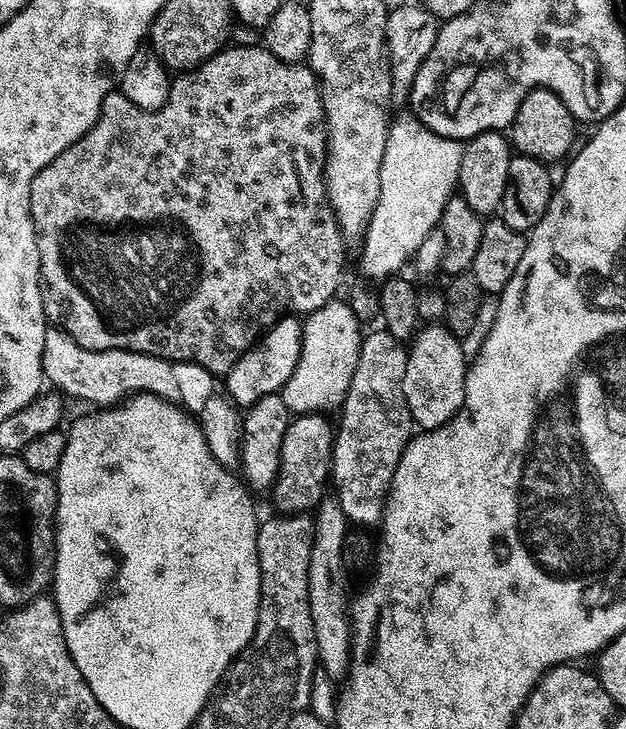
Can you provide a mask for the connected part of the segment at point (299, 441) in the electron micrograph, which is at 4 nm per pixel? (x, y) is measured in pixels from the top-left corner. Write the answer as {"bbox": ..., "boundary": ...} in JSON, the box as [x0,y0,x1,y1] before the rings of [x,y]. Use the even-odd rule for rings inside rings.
{"bbox":[270,414,334,514],"boundary":[[[300,414],[289,419],[286,438],[282,438],[282,454],[280,455],[280,473],[270,490],[270,497],[284,514],[304,514],[315,509],[320,501],[325,499],[324,484],[329,483],[332,474],[332,442],[334,439],[334,424],[327,420],[324,414]]]}

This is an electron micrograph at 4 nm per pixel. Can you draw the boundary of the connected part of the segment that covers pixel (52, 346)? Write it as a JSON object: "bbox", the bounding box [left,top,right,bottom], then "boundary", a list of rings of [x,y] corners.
{"bbox":[42,326,176,406],"boundary":[[[48,326],[44,330],[42,370],[45,381],[49,385],[52,383],[57,393],[65,392],[76,400],[92,404],[88,406],[116,406],[133,394],[158,396],[162,400],[176,396],[172,376],[168,376],[168,368],[164,368],[164,364],[156,364],[156,356],[127,352],[121,348],[101,352],[86,350],[56,326]]]}

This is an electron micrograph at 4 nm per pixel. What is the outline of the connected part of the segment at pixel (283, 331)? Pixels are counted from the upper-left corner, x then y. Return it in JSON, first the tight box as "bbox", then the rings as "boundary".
{"bbox":[226,314,304,410],"boundary":[[[284,314],[263,333],[251,348],[245,350],[234,362],[234,366],[226,373],[228,380],[227,395],[233,404],[247,410],[258,398],[266,398],[279,393],[280,389],[294,374],[304,345],[304,325],[295,315]]]}

